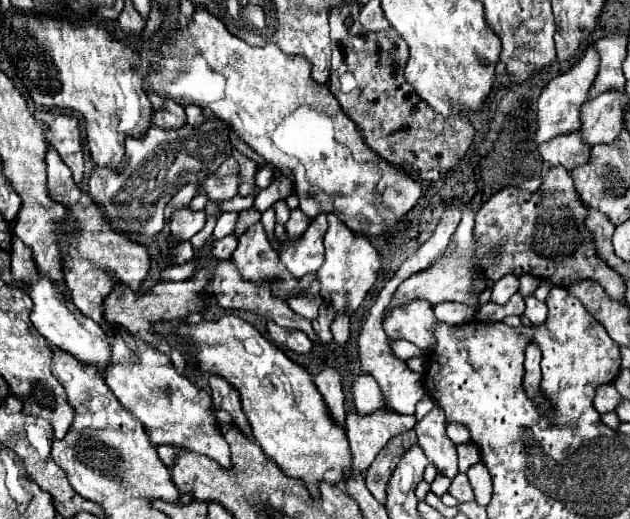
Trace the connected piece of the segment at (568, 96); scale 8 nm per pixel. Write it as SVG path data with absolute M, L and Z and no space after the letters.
M589 46L585 50L585 54L581 56L581 60L567 72L559 74L557 78L553 78L541 92L539 102L537 102L537 132L533 136L535 144L547 142L555 136L561 134L571 134L577 132L581 122L579 122L579 106L585 102L585 96L589 94L589 88L597 76L597 68L599 68L599 56L595 52L593 46Z

